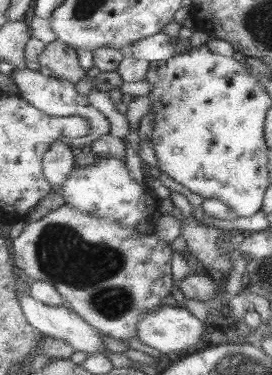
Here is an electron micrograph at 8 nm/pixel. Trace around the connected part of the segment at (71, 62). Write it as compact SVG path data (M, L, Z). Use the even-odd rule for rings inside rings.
M60 39L47 44L45 51L40 55L39 63L49 68L54 76L74 84L78 84L87 76L87 70L80 66L76 49Z

